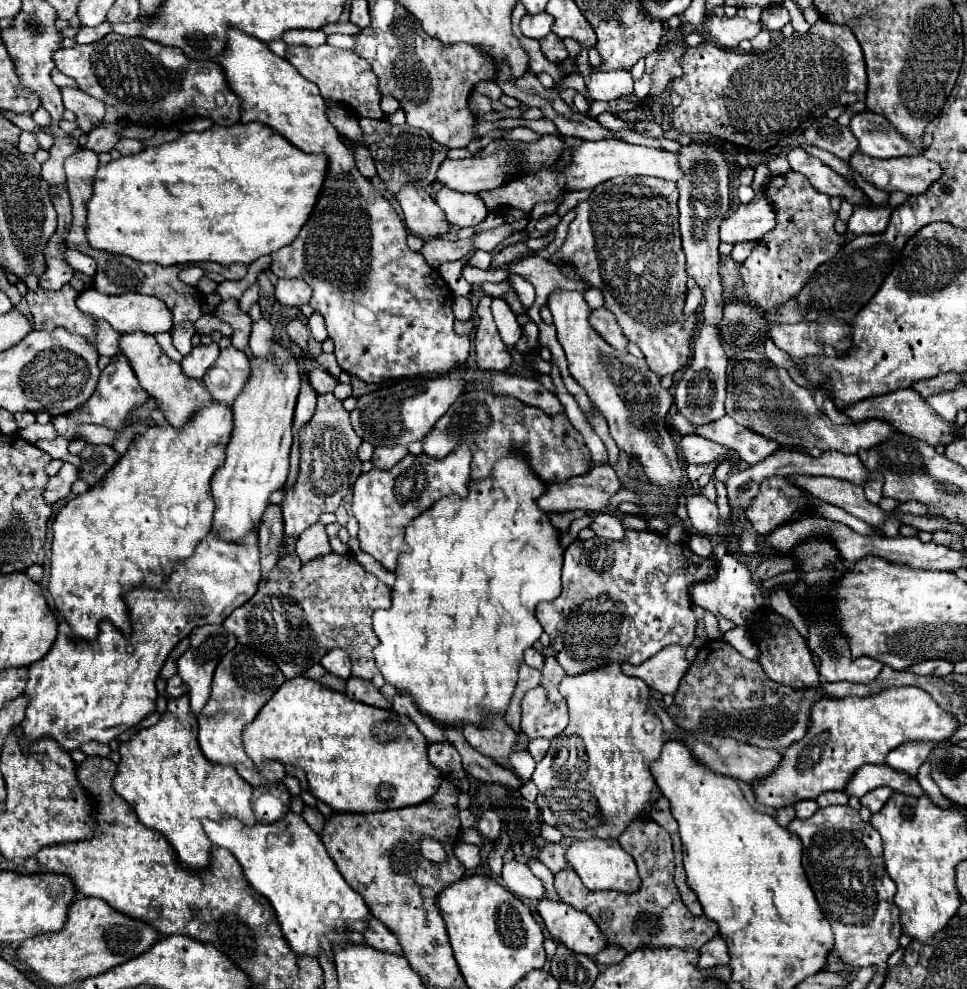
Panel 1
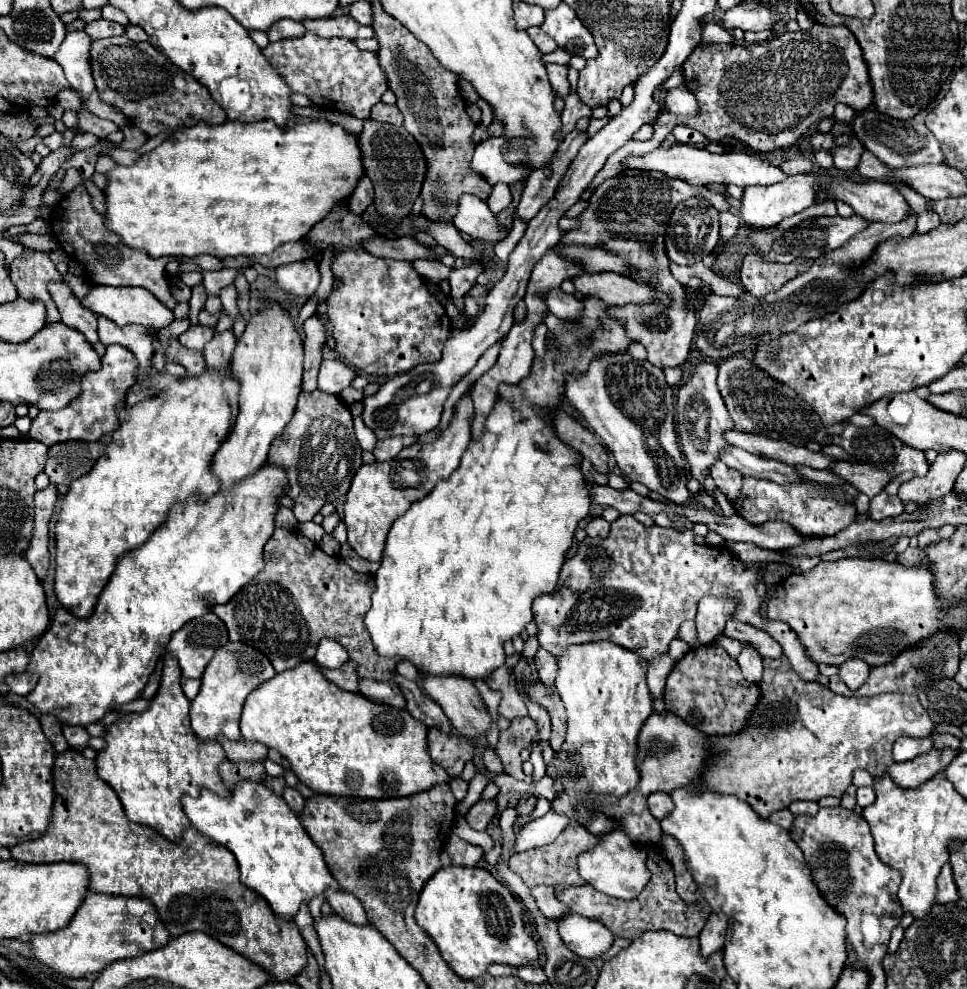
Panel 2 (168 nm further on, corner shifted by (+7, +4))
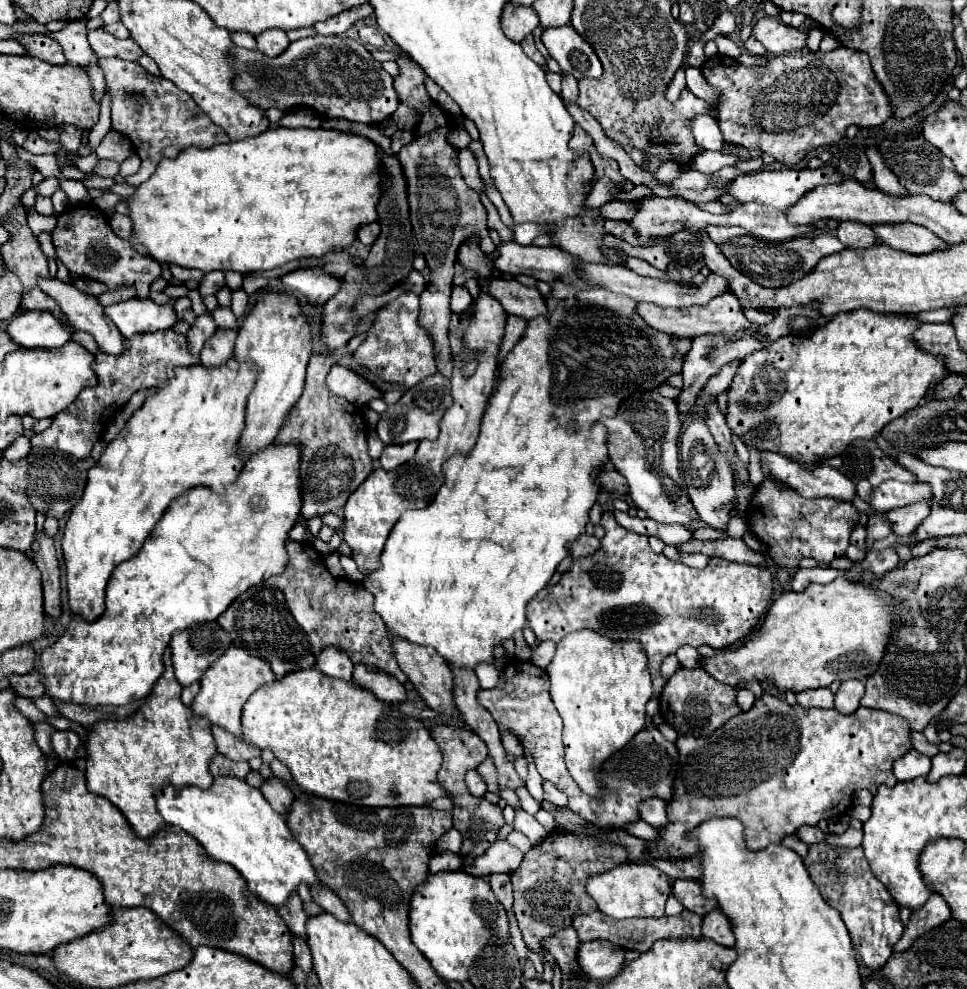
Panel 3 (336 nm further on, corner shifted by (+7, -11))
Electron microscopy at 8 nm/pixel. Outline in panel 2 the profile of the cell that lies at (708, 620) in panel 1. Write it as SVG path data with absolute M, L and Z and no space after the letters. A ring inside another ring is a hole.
M720 634L716 639L715 643L720 645L726 650L726 652L734 659L737 659L737 656L742 650L742 645L738 640L727 637L725 634Z

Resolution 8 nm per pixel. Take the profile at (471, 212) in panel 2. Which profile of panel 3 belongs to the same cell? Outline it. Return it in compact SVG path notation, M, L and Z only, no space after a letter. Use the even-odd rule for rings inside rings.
M500 242L496 246L496 258L494 266L506 274L528 274L534 276L536 280L548 282L550 286L556 282L564 282L568 286L588 290L588 288L604 288L620 296L628 296L636 302L652 302L658 306L694 306L694 304L706 304L710 298L718 296L718 292L726 292L728 280L710 274L702 286L688 286L688 284L678 284L678 282L664 282L664 280L654 280L646 276L638 276L636 272L616 266L616 264L594 264L594 262L584 262L574 258L572 254L560 250L560 248L540 248L540 246L522 246L518 242Z

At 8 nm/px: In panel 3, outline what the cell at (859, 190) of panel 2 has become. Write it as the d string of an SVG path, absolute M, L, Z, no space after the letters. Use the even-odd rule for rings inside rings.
M908 222L874 224L872 230L888 246L896 250L904 250L904 252L914 252L914 254L926 254L926 252L932 252L932 248L942 248L942 244L946 244L928 228L918 226L918 224L908 224Z

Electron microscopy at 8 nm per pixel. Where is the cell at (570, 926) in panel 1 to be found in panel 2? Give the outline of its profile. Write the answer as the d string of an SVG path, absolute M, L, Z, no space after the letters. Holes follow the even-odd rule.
M566 915L558 921L558 929L570 951L584 959L602 957L614 941L610 929L606 929L600 921L590 921L580 915Z

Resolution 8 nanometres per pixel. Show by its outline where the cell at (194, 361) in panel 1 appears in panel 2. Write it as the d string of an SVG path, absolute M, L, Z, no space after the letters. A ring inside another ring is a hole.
M196 325L196 327L190 327L188 331L184 331L178 339L182 341L184 347L202 351L202 347L204 347L212 337L214 337L214 327L202 327L202 325Z

